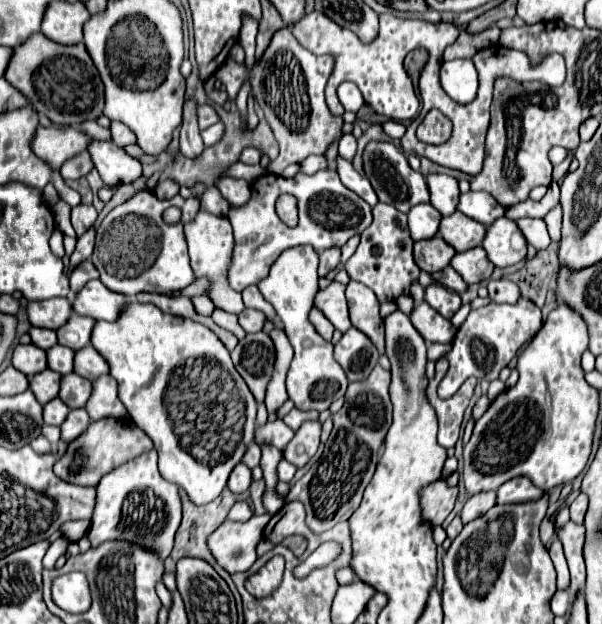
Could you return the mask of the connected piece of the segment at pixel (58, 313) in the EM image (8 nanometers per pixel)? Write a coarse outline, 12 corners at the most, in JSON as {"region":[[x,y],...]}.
{"region":[[68,298],[28,302],[32,326],[58,330],[70,318]]}

